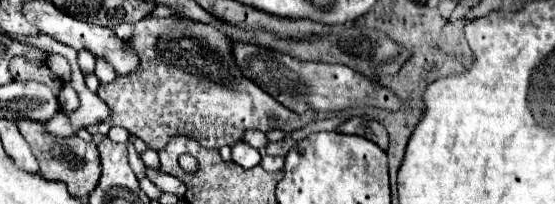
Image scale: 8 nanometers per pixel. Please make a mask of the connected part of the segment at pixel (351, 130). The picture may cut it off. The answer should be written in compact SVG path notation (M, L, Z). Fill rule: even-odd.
M351 117L349 121L341 123L337 133L349 133L349 135L361 135L373 143L377 143L381 149L387 149L387 131L385 127L369 117Z

